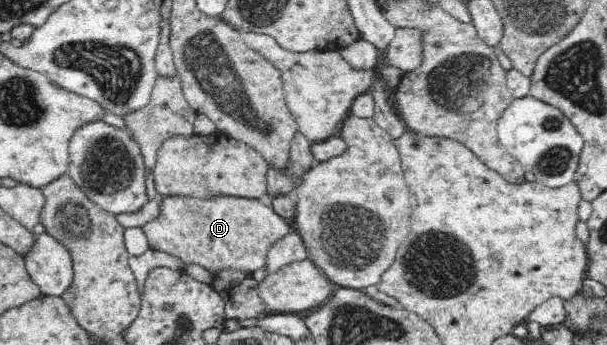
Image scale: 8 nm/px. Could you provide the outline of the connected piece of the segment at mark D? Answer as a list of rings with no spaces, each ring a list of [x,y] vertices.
[[[183,195],[159,196],[158,215],[142,226],[150,248],[210,270],[255,272],[265,266],[271,245],[294,231],[266,200],[217,195],[206,199]]]

